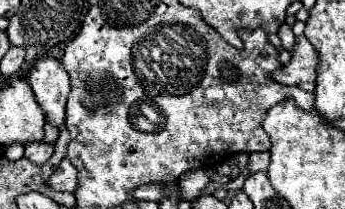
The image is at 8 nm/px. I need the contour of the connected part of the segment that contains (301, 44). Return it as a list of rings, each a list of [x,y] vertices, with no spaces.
[[[305,36],[297,38],[297,46],[291,52],[291,62],[281,70],[273,72],[273,80],[279,84],[289,84],[303,88],[305,92],[315,90],[315,76],[317,76],[319,54],[313,50],[311,42]]]

